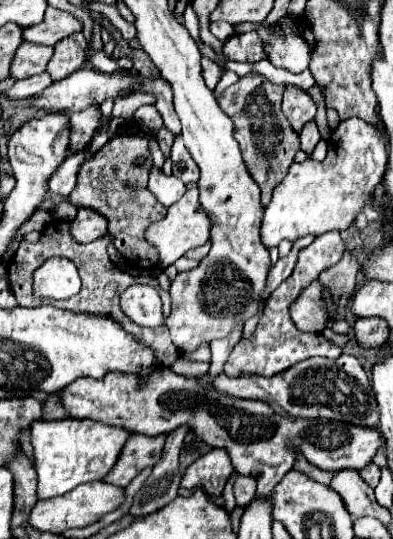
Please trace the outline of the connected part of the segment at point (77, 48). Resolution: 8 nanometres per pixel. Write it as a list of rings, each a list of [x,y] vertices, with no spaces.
[[[83,33],[69,35],[53,47],[53,57],[49,59],[47,69],[45,69],[53,77],[53,81],[61,81],[67,75],[71,75],[83,67],[83,63],[85,63],[83,49],[85,47],[87,47],[87,41],[85,41]]]

